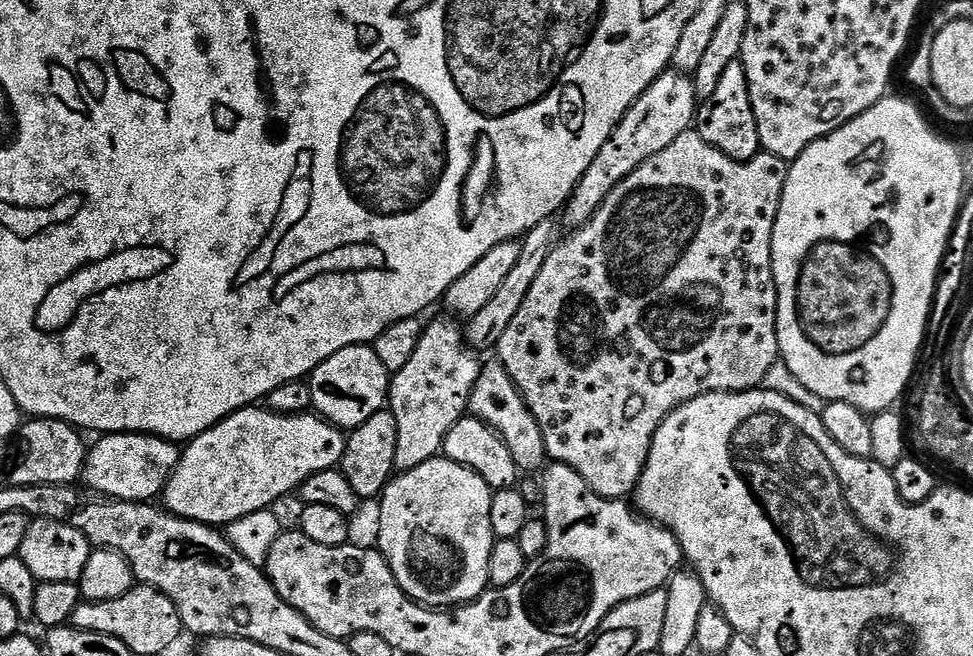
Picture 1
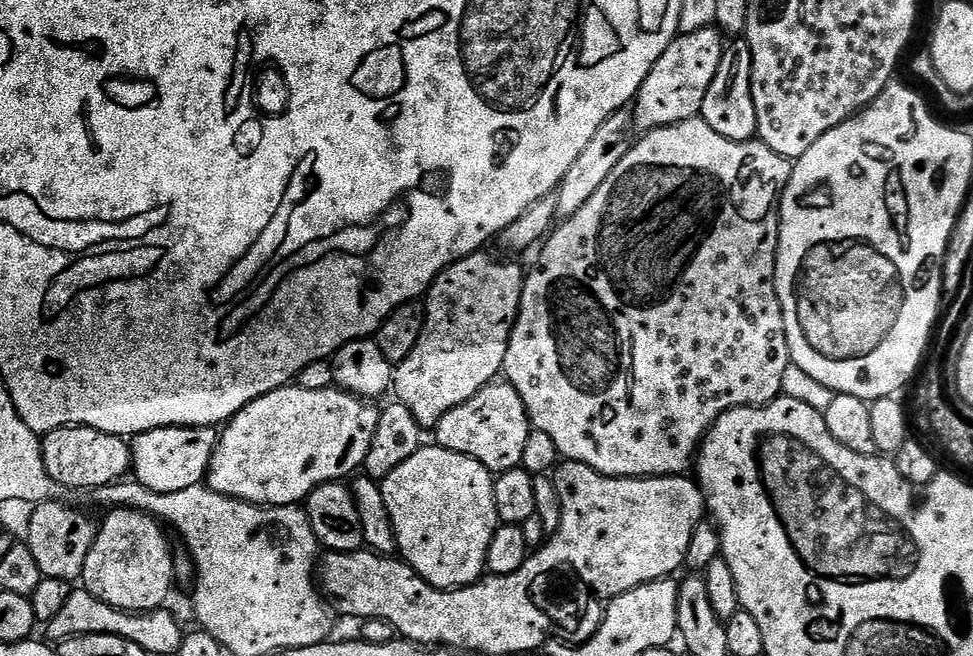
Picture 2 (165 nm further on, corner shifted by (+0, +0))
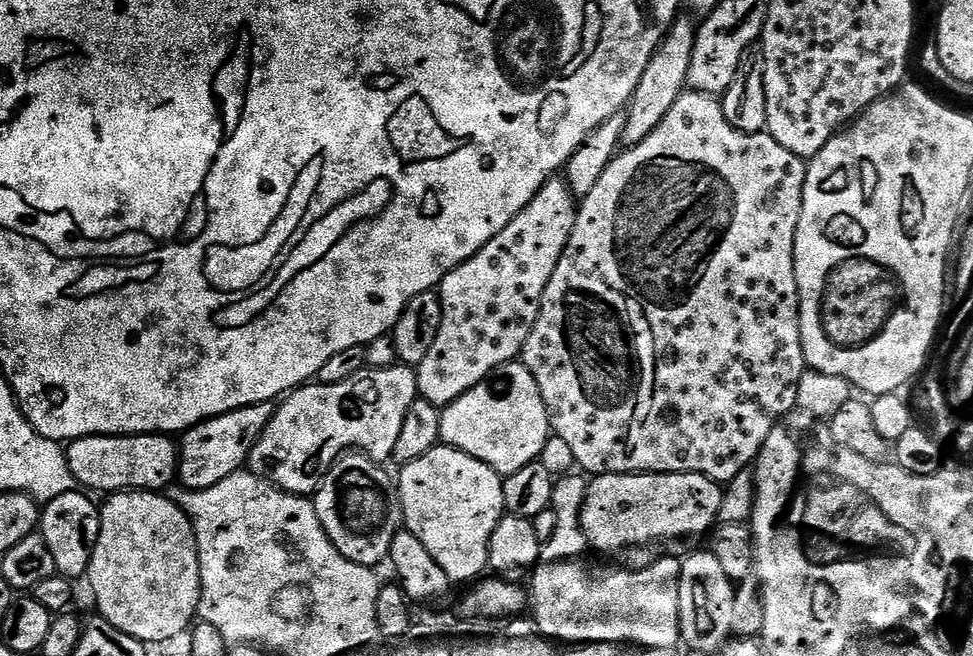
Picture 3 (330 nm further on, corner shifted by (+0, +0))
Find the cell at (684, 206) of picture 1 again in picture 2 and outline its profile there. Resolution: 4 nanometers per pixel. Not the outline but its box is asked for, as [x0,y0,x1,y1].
[503,118,792,478]

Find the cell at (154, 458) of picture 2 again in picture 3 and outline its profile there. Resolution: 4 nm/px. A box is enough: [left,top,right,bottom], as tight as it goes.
[178,403,273,488]

